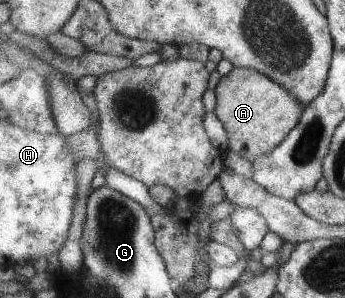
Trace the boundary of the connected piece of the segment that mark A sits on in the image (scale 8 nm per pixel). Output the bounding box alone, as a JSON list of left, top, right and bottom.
[215,67,305,163]

